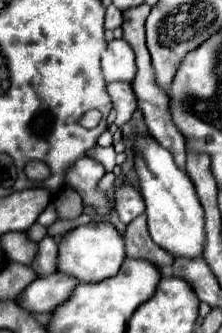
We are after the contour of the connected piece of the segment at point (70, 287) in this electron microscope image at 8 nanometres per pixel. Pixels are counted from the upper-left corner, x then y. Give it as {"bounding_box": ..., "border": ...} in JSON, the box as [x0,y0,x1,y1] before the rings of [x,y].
{"bounding_box":[18,272,78,312],"border":[[[54,272],[44,278],[36,278],[22,294],[18,304],[30,312],[54,312],[56,306],[64,304],[78,286],[74,276]]]}

